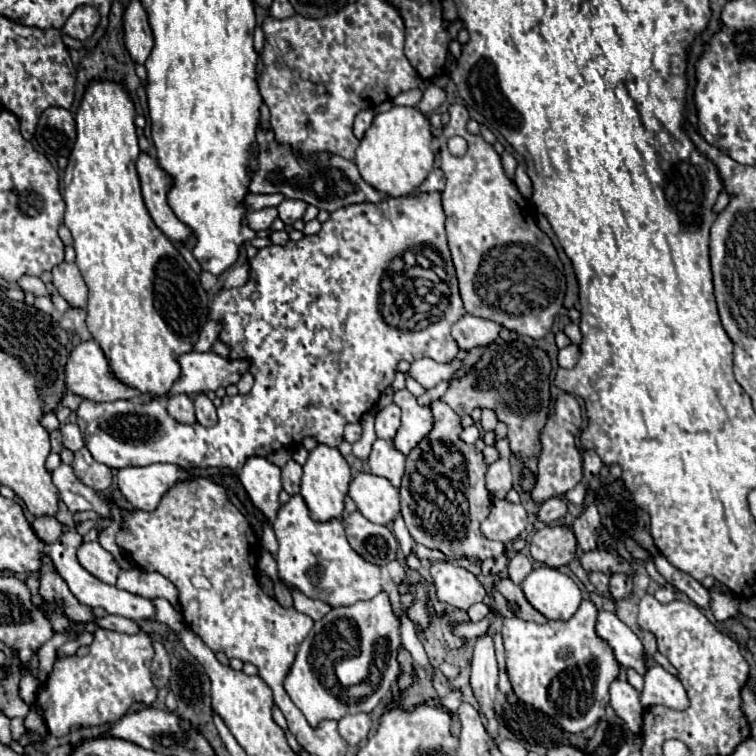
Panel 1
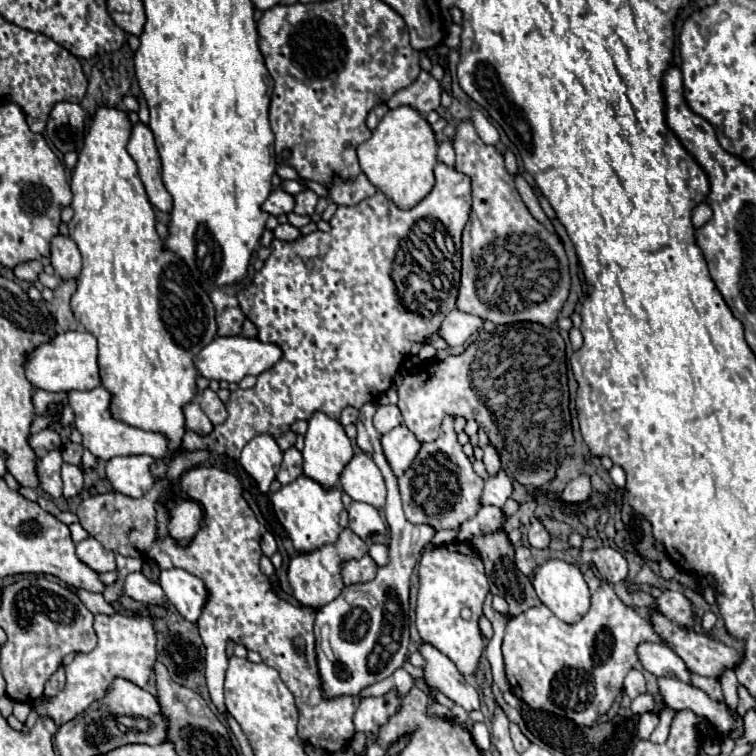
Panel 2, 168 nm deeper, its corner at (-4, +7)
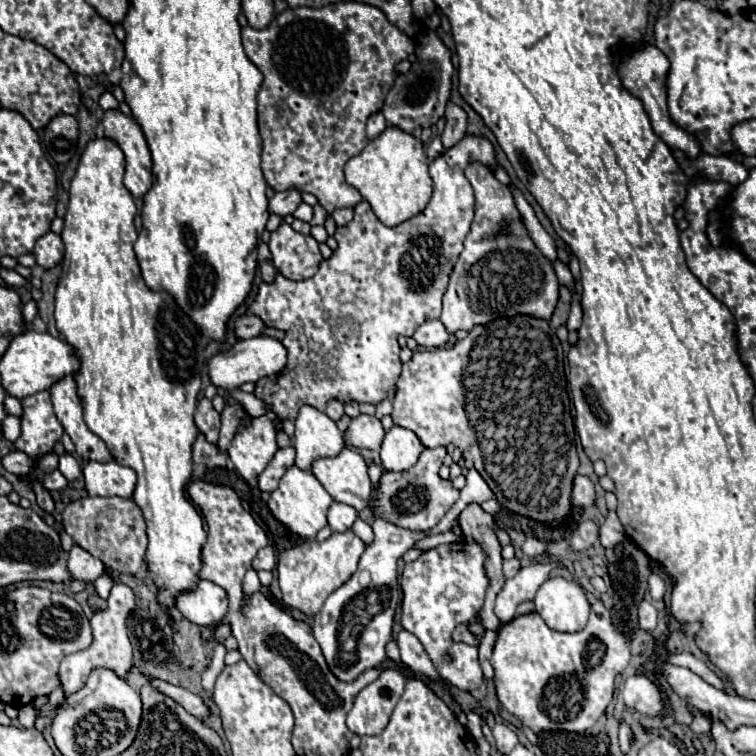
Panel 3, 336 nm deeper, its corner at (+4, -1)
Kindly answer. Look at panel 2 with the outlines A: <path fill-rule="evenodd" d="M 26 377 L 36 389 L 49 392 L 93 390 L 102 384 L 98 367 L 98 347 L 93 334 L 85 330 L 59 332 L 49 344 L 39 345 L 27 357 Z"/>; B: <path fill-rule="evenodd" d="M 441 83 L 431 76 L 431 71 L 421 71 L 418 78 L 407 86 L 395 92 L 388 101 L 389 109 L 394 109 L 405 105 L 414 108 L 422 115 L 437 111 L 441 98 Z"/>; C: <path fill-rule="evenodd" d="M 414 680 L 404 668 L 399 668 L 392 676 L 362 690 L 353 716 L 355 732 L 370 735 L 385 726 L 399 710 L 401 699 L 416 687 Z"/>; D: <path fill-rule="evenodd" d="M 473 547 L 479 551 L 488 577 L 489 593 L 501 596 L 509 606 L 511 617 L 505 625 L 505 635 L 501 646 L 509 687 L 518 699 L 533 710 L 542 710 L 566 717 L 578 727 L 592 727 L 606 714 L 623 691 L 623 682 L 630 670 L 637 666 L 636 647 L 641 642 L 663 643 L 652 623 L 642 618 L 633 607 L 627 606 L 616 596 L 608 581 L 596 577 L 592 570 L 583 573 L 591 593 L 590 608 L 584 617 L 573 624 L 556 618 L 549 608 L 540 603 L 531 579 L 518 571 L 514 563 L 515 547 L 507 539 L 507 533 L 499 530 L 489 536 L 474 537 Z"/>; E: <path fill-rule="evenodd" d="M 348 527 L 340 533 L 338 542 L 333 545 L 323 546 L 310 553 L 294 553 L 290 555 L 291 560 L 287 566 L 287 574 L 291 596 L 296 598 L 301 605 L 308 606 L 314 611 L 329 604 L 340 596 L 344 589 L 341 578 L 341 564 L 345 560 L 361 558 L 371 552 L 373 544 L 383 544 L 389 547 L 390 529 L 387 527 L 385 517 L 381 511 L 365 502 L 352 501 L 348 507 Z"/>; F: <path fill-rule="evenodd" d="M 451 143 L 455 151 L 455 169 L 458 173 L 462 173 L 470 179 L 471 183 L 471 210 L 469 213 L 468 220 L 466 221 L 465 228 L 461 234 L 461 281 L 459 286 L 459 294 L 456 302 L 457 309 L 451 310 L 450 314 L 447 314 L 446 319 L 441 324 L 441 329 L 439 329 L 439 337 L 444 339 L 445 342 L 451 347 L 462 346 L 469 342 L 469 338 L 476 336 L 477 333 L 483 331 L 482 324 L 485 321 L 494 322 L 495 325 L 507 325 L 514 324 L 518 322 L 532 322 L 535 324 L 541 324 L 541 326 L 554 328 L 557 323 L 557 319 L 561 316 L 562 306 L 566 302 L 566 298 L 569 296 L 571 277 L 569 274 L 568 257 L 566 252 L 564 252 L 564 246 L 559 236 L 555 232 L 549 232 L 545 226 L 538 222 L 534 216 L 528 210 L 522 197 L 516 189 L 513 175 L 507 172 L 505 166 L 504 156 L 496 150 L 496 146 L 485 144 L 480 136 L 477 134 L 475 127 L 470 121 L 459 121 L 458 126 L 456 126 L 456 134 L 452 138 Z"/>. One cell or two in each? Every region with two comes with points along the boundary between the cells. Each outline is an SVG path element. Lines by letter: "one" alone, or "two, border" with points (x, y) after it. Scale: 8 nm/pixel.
A: one
B: one
C: two, border (360, 698), (362, 696), (385, 695), (390, 691), (393, 691), (401, 698)
D: two, border (540, 603), (528, 607), (511, 617)
E: two, border (347, 528), (349, 527), (371, 548)
F: two, border (457, 309), (459, 308), (467, 313), (478, 315), (483, 320)

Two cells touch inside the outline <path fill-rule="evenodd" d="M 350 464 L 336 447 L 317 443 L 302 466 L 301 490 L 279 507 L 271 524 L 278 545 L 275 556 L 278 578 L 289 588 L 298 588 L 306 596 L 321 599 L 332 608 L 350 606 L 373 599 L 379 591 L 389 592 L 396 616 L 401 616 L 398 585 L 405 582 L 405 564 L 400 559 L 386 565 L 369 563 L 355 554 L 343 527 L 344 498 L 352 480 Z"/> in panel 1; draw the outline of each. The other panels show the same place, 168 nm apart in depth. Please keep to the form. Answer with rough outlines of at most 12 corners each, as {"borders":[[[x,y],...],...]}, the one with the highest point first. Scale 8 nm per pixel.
{"borders":[[[317,443],[301,490],[316,521],[344,517],[352,480],[336,447]],[[302,495],[271,526],[278,578],[332,608],[389,592],[401,616],[405,564],[348,544]]]}

